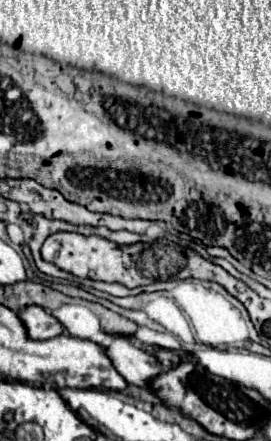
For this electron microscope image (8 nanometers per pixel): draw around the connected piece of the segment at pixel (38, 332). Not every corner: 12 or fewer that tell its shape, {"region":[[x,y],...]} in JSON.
{"region":[[30,305],[18,317],[30,339],[46,341],[62,325],[42,307]]}

